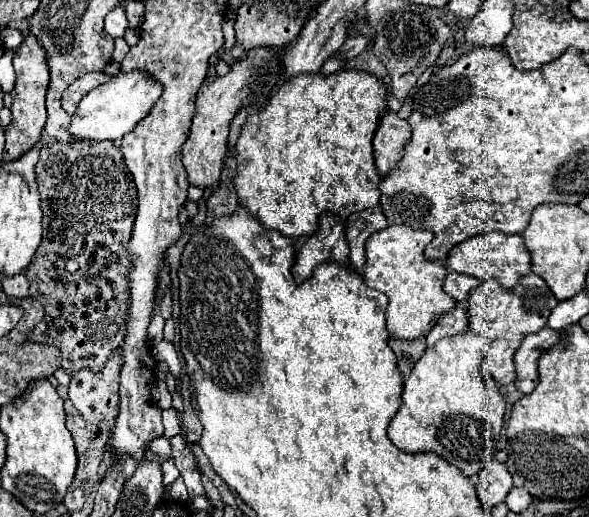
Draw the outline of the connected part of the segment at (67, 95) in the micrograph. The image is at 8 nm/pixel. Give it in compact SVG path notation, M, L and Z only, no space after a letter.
M87 73L87 75L83 75L81 79L77 79L75 83L71 83L71 85L65 89L63 99L61 99L63 109L65 109L69 115L73 115L73 113L77 111L79 101L81 101L91 89L99 87L99 85L105 83L107 79L111 79L111 77L105 75L105 73Z

